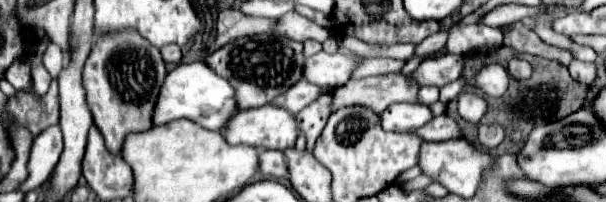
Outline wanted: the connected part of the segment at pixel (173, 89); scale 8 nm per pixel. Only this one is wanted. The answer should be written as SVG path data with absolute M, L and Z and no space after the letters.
M203 61L181 63L167 73L167 79L159 91L159 99L153 111L153 125L163 125L173 119L189 119L205 129L221 131L225 123L235 115L235 91L233 87L215 71L211 71Z

